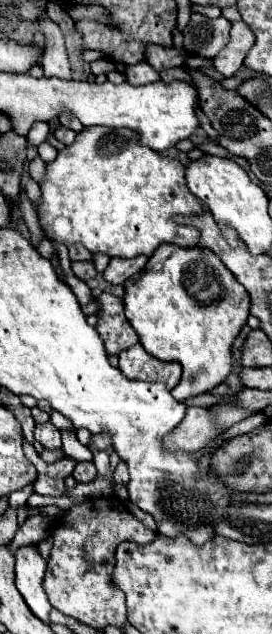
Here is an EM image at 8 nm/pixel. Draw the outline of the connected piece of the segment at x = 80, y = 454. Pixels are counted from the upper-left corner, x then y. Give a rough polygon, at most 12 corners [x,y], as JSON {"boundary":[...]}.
{"boundary":[[62,431],[66,457],[78,462],[93,460],[92,452],[73,431]]}

